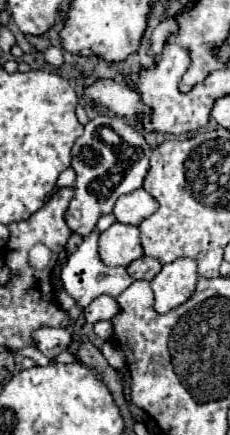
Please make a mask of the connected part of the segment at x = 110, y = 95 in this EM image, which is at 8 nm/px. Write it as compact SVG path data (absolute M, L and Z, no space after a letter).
M114 80L94 82L92 86L86 88L86 96L92 102L104 104L108 110L112 110L118 116L124 116L128 120L132 120L134 116L150 114L148 104L142 102L138 92L134 92L132 88L126 88L124 84L114 82Z

